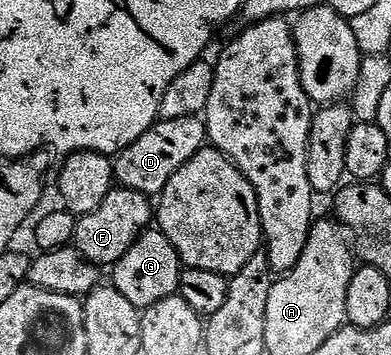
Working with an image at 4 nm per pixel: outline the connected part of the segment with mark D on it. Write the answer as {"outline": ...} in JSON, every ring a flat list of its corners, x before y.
{"outline":[[199,116,158,119,152,128,141,134,141,138,137,138,137,142,133,142,133,146,114,157,115,184,120,188,137,190,148,198,158,197,165,186,169,186,169,178,173,178,173,174,177,174,177,170,181,170,181,166,185,166,185,162,189,162,189,158,193,158,193,154,201,151,207,143,206,119]]}

